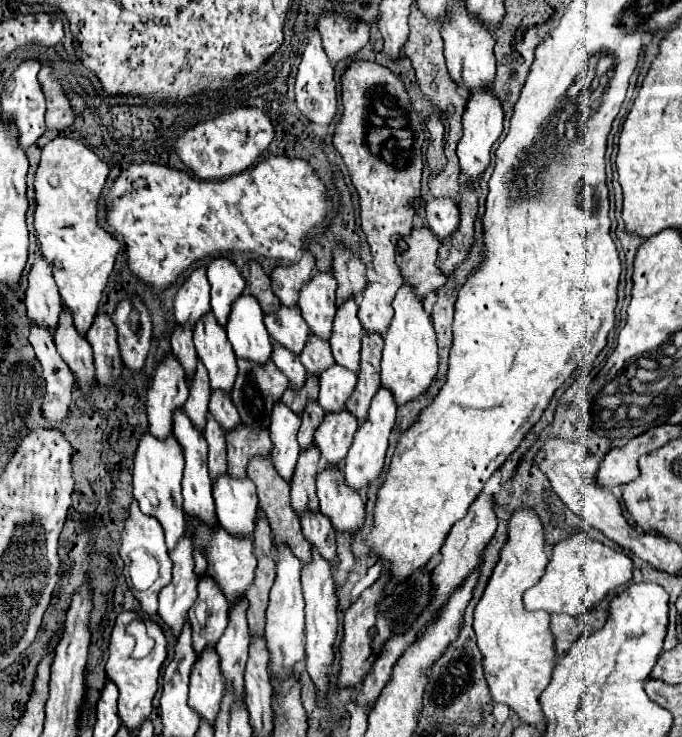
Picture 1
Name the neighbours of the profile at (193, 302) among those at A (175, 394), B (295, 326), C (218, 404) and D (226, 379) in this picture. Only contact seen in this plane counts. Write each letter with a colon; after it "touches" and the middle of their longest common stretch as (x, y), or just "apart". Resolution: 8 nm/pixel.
A: apart
B: apart
C: apart
D: touches (200, 317)

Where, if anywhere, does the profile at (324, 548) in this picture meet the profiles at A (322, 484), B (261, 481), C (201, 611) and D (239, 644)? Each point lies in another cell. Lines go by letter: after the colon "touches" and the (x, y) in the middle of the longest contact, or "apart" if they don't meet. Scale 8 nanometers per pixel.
A: touches (329, 519)
B: touches (302, 532)
C: apart
D: apart

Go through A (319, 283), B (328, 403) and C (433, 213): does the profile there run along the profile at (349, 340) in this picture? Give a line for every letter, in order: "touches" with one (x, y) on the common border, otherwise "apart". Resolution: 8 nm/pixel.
A: touches (332, 322)
B: touches (346, 367)
C: apart

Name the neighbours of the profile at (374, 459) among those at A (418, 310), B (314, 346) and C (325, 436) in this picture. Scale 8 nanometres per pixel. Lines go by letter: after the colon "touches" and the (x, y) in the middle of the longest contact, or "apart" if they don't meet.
A: touches (392, 393)
B: apart
C: touches (351, 442)

